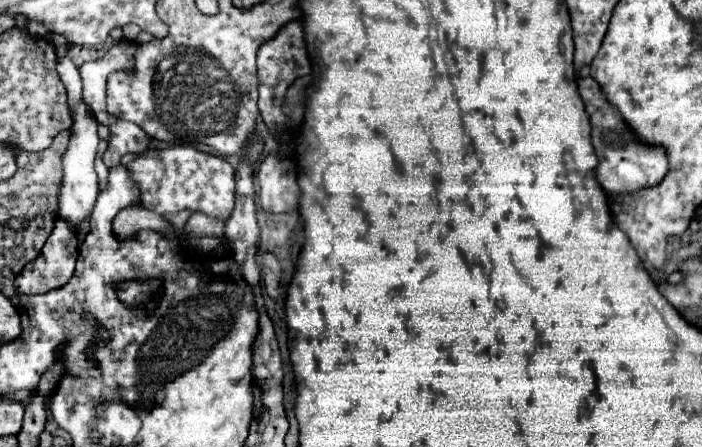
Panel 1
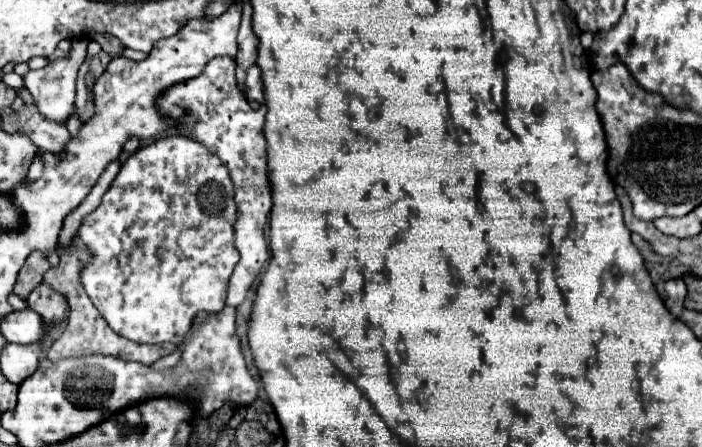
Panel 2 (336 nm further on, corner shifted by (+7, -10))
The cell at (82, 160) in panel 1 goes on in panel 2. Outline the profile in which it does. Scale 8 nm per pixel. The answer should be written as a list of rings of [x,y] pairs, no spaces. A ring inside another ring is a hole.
[[[75,38],[71,44],[71,52],[65,58],[57,58],[49,62],[43,70],[29,70],[23,76],[25,88],[31,92],[35,106],[49,122],[65,124],[65,120],[75,112],[75,80],[77,80],[79,66],[87,58],[87,44],[89,44],[87,38]]]

